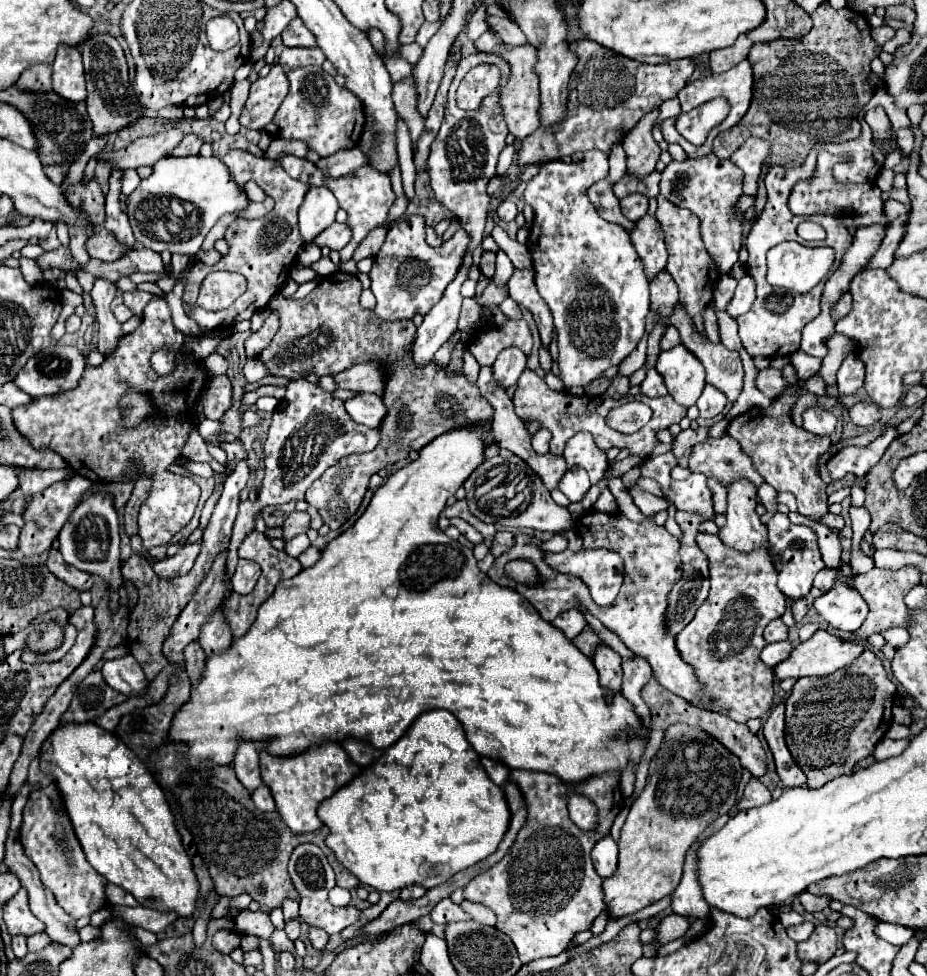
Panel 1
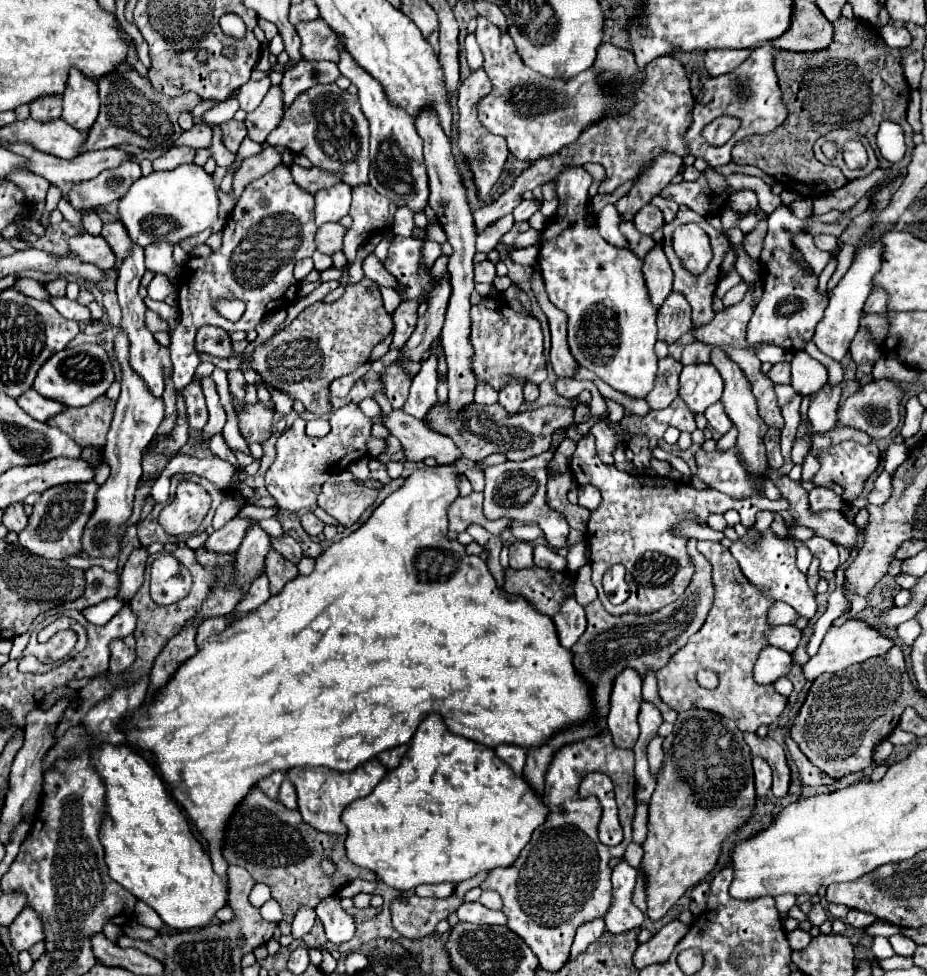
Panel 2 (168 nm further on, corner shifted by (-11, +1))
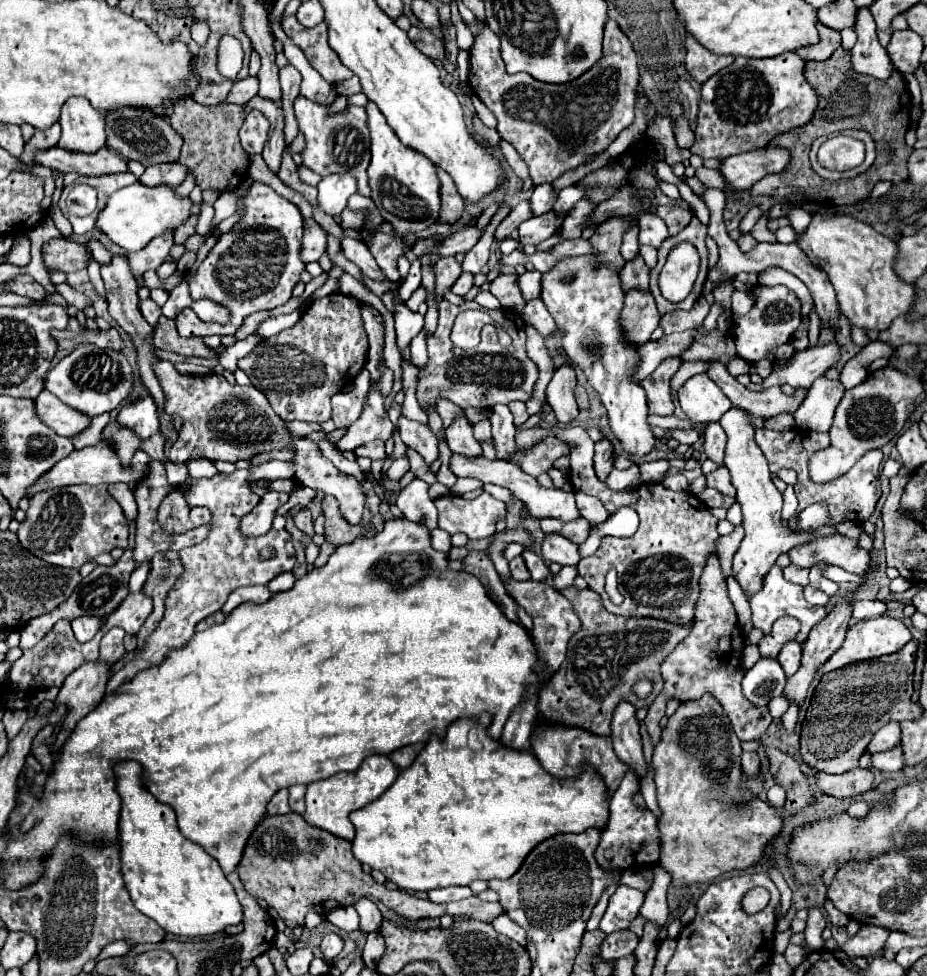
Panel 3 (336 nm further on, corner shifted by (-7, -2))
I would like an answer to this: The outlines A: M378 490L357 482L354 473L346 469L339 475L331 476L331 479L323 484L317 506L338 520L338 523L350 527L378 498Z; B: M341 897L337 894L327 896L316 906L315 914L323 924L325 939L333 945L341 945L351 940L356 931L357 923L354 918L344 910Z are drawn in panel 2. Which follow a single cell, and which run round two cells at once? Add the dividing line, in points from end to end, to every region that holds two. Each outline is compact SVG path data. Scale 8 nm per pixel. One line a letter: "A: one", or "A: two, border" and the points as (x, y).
A: one
B: one

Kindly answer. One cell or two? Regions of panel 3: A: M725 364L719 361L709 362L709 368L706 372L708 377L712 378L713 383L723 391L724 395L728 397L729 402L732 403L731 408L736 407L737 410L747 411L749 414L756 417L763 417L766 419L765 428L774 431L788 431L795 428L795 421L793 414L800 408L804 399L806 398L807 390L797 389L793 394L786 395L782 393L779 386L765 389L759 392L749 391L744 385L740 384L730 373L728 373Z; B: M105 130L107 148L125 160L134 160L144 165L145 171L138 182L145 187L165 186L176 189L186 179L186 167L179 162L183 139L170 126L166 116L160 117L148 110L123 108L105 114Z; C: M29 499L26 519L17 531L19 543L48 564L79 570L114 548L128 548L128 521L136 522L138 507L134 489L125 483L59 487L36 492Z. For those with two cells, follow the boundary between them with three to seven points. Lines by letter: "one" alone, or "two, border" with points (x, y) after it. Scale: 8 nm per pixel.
A: two, border (792, 414), (782, 413), (765, 418)
B: two, border (178, 162), (149, 164), (145, 168)
C: two, border (108, 486), (109, 494), (119, 504), (128, 520)

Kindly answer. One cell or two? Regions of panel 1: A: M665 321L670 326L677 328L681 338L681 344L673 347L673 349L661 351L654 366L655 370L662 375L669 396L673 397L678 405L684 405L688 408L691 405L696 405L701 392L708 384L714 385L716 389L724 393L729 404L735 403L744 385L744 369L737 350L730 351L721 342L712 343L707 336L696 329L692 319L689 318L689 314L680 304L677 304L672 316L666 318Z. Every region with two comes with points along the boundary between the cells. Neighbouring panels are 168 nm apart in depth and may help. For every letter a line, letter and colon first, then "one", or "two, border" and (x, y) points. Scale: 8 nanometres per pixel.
A: two, border (681, 344), (701, 363), (705, 371), (706, 383)

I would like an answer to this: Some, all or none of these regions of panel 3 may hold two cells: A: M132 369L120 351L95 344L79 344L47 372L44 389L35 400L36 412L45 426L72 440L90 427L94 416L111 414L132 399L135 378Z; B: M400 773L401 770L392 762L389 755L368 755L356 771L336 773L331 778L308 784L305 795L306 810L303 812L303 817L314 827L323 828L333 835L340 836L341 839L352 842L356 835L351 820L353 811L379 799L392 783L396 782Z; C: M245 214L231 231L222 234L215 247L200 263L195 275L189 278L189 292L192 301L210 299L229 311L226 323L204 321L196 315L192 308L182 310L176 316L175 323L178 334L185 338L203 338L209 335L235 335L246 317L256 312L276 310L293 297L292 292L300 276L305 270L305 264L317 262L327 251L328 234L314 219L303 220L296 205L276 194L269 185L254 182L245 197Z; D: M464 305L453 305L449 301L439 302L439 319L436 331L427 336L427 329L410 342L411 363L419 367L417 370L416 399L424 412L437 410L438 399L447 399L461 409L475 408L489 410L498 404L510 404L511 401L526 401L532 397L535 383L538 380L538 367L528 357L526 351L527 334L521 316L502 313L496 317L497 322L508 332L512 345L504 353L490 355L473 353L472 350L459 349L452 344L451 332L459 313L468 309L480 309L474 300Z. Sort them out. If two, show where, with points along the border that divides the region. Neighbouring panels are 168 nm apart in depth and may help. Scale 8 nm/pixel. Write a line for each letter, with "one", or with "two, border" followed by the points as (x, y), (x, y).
A: two, border (44, 389), (55, 394), (69, 406), (83, 411), (91, 418)
B: one
C: two, border (304, 220), (300, 236), (299, 254), (305, 263)
D: two, border (427, 336), (425, 339), (427, 360), (419, 368)

